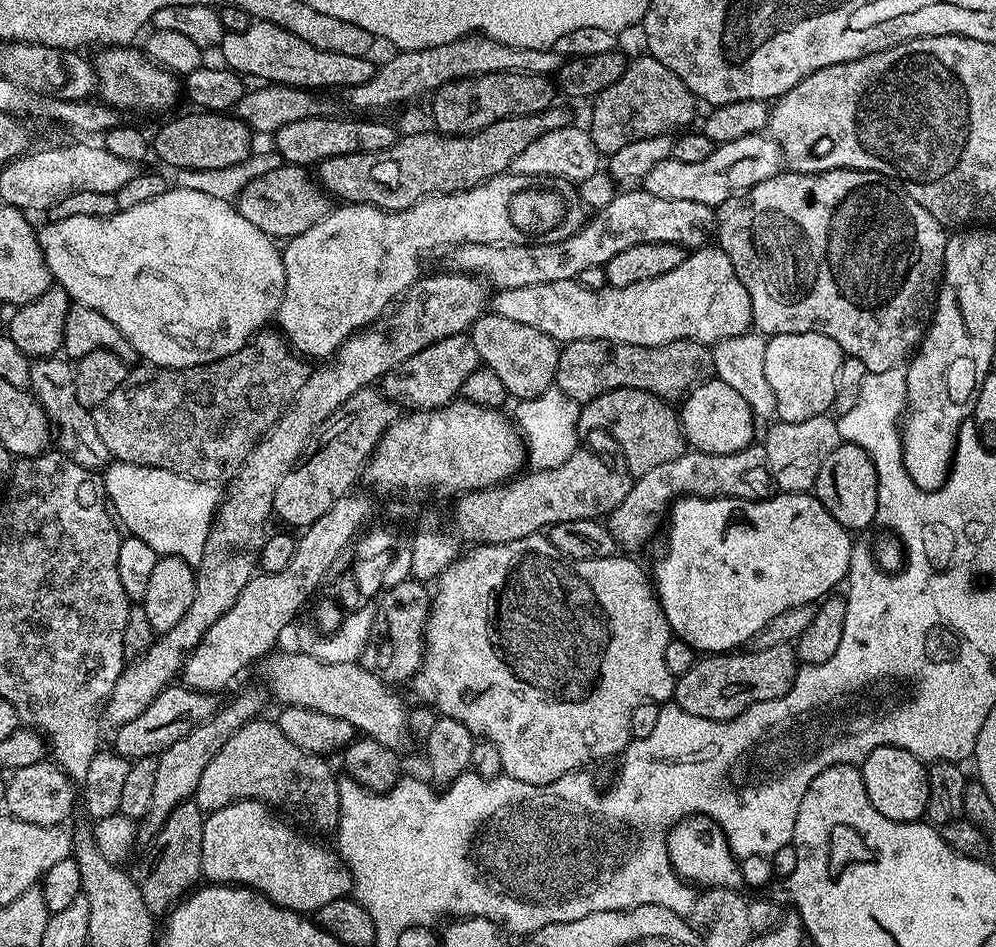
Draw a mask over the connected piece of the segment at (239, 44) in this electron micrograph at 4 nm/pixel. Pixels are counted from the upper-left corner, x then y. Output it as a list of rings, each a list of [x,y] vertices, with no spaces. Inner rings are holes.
[[[265,20],[254,22],[241,32],[225,32],[224,40],[218,46],[218,53],[225,65],[232,71],[240,73],[245,78],[257,76],[257,81],[269,84],[288,84],[292,88],[305,90],[320,90],[316,88],[341,88],[347,90],[354,86],[362,86],[362,82],[370,82],[375,74],[377,65],[371,64],[368,56],[355,56],[354,54],[334,54],[334,50],[318,50],[318,46],[310,46],[310,42],[302,42],[285,28],[274,26]]]

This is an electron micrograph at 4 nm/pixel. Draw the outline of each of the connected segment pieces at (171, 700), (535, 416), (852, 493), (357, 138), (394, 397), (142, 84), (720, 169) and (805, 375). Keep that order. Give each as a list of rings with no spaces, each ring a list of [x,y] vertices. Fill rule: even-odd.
[[[183,686],[163,688],[158,694],[158,698],[154,698],[154,702],[150,702],[150,706],[146,706],[146,710],[142,710],[142,714],[138,714],[138,718],[134,718],[115,729],[114,751],[129,762],[141,760],[147,756],[158,757],[161,752],[174,745],[174,742],[186,737],[193,727],[211,718],[218,709],[216,699],[215,695],[194,692]]]
[[[550,387],[534,398],[519,401],[515,406],[514,423],[526,449],[526,464],[529,464],[529,469],[542,472],[547,468],[557,468],[562,466],[562,462],[566,462],[566,458],[570,458],[570,454],[578,451],[579,444],[576,443],[582,437],[581,405],[562,394],[560,388]]]
[[[839,444],[834,454],[822,462],[822,470],[818,470],[814,495],[842,527],[857,530],[871,525],[878,510],[878,474],[874,462],[870,462],[870,454],[857,444]]]
[[[339,114],[331,116],[315,116],[314,118],[302,118],[300,122],[290,122],[282,126],[282,130],[274,133],[274,151],[281,157],[285,164],[298,164],[301,166],[316,166],[326,158],[338,158],[338,154],[358,154],[359,152],[377,152],[386,150],[398,139],[395,132],[388,124],[383,124],[380,118],[356,118],[360,120],[343,120]]]
[[[467,335],[442,338],[442,342],[434,342],[434,346],[418,350],[414,358],[406,358],[402,366],[387,372],[382,378],[382,391],[389,400],[400,406],[405,404],[405,409],[408,410],[441,408],[460,396],[462,384],[479,367],[481,367],[480,355],[476,353],[476,347]]]
[[[108,46],[97,56],[94,56],[94,67],[96,69],[96,92],[103,103],[112,108],[128,112],[164,112],[176,104],[176,99],[181,99],[182,84],[169,69],[160,67],[159,64],[148,59],[143,51],[136,46]]]
[[[764,134],[747,136],[738,138],[738,142],[715,145],[710,158],[702,162],[678,162],[671,158],[658,162],[658,166],[644,176],[642,188],[657,198],[674,198],[674,202],[702,202],[719,206],[731,196],[758,186],[758,182],[777,176],[782,170],[780,160],[782,153],[775,140]]]
[[[807,332],[806,334],[778,334],[768,340],[766,346],[766,382],[774,390],[776,416],[779,422],[806,422],[806,418],[818,418],[831,409],[834,390],[838,382],[838,366],[842,353],[838,342],[826,334]]]

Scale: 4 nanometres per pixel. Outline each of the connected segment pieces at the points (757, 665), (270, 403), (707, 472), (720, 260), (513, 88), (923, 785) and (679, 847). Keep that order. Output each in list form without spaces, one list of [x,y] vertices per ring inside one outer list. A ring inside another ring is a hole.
[[[786,644],[748,651],[708,654],[697,659],[692,668],[677,679],[674,703],[698,718],[727,722],[758,702],[770,702],[788,693],[798,671],[795,651]]]
[[[264,330],[253,336],[246,346],[242,346],[234,354],[209,364],[199,364],[189,368],[133,367],[128,373],[126,382],[122,382],[122,386],[118,386],[118,390],[114,390],[114,394],[110,394],[110,398],[106,398],[106,402],[95,405],[92,412],[94,426],[98,426],[98,435],[102,437],[102,442],[106,442],[109,453],[122,463],[137,464],[142,467],[160,467],[162,470],[174,471],[178,475],[188,476],[194,480],[207,482],[219,482],[218,480],[227,482],[231,480],[236,475],[237,470],[246,462],[246,458],[252,453],[256,443],[275,426],[280,415],[288,409],[288,405],[298,394],[298,390],[302,390],[302,386],[308,381],[309,365],[304,365],[307,363],[293,351],[283,335],[277,334],[275,331],[272,331],[273,333],[268,331]]]
[[[753,442],[750,447],[738,450],[729,456],[723,456],[722,454],[706,454],[705,452],[698,452],[695,450],[685,450],[684,453],[678,458],[674,458],[674,462],[665,462],[663,466],[654,466],[654,470],[650,470],[646,474],[635,477],[634,483],[628,489],[628,493],[626,494],[623,505],[621,507],[615,508],[614,511],[611,512],[611,514],[607,517],[606,524],[607,527],[612,529],[612,536],[614,539],[616,539],[617,545],[619,545],[621,549],[632,550],[628,548],[640,548],[644,543],[647,542],[648,535],[651,534],[652,527],[654,527],[656,524],[656,519],[658,519],[660,515],[663,517],[665,513],[667,513],[669,509],[671,509],[672,506],[676,504],[676,502],[681,498],[688,496],[706,496],[709,498],[715,498],[717,496],[730,496],[734,500],[766,500],[769,496],[773,495],[773,492],[774,485],[772,482],[772,475],[768,469],[768,463],[766,462],[766,454],[764,453],[764,449],[759,443]]]
[[[705,246],[689,251],[682,266],[670,270],[670,274],[658,274],[658,278],[634,282],[634,286],[605,286],[599,290],[586,290],[586,286],[576,280],[546,282],[538,286],[501,288],[491,297],[490,304],[502,318],[511,318],[514,322],[523,322],[525,326],[534,326],[534,330],[542,330],[557,342],[607,340],[613,346],[633,344],[649,348],[675,340],[696,340],[700,344],[711,346],[719,340],[741,336],[753,327],[750,294],[746,294],[746,286],[742,286],[738,274],[734,274],[734,266],[730,266],[730,258],[726,258],[719,246]]]
[[[499,72],[471,76],[468,80],[452,80],[431,93],[432,120],[435,131],[446,136],[473,136],[502,118],[538,114],[552,107],[558,92],[547,76],[531,76],[525,72]]]
[[[889,744],[876,748],[869,752],[868,757],[862,762],[864,781],[866,782],[866,794],[878,810],[891,820],[901,820],[902,822],[916,822],[920,816],[929,811],[928,806],[928,774],[929,769],[925,761],[910,754],[910,750],[905,748],[895,748]]]
[[[699,814],[689,816],[680,821],[667,833],[666,847],[668,861],[672,863],[672,871],[679,879],[689,885],[705,888],[735,888],[745,887],[744,879],[740,873],[737,857],[732,855],[728,839],[715,820],[709,820]]]

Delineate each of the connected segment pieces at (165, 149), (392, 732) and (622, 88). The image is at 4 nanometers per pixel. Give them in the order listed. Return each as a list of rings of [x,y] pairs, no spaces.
[[[192,110],[189,116],[180,116],[177,120],[168,120],[153,135],[150,140],[150,148],[164,164],[169,164],[172,170],[189,168],[190,170],[215,170],[226,166],[234,166],[240,163],[254,152],[252,147],[254,133],[248,125],[237,120],[235,115],[221,114],[219,112],[201,112]]]
[[[276,650],[263,661],[264,680],[267,691],[277,696],[281,705],[290,708],[305,708],[318,710],[318,714],[330,714],[330,718],[342,718],[356,728],[357,733],[363,734],[367,739],[382,742],[387,748],[403,749],[403,744],[410,740],[408,727],[409,709],[395,696],[393,689],[384,681],[370,674],[360,663],[347,664],[346,662],[322,662],[318,658],[307,656],[299,650],[280,652]]]
[[[641,54],[637,60],[628,60],[626,70],[614,86],[606,86],[600,96],[595,97],[592,108],[590,131],[594,146],[601,154],[611,154],[646,138],[676,134],[687,129],[696,116],[698,101],[692,91],[674,74],[666,70],[662,62],[653,56]]]

